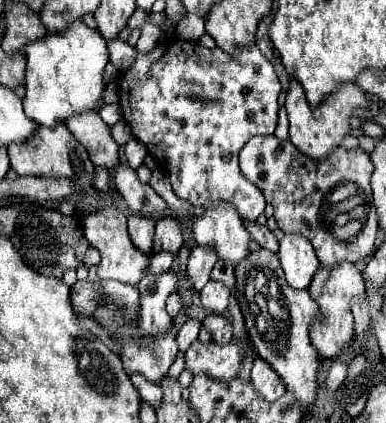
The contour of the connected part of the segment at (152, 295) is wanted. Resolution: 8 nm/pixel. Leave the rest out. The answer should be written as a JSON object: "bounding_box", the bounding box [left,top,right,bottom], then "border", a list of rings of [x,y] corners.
{"bounding_box":[138,271,178,337],"border":[[[166,271],[162,275],[146,275],[138,283],[140,291],[140,329],[148,337],[162,333],[172,317],[166,313],[166,299],[176,291],[178,275],[174,271]]]}

